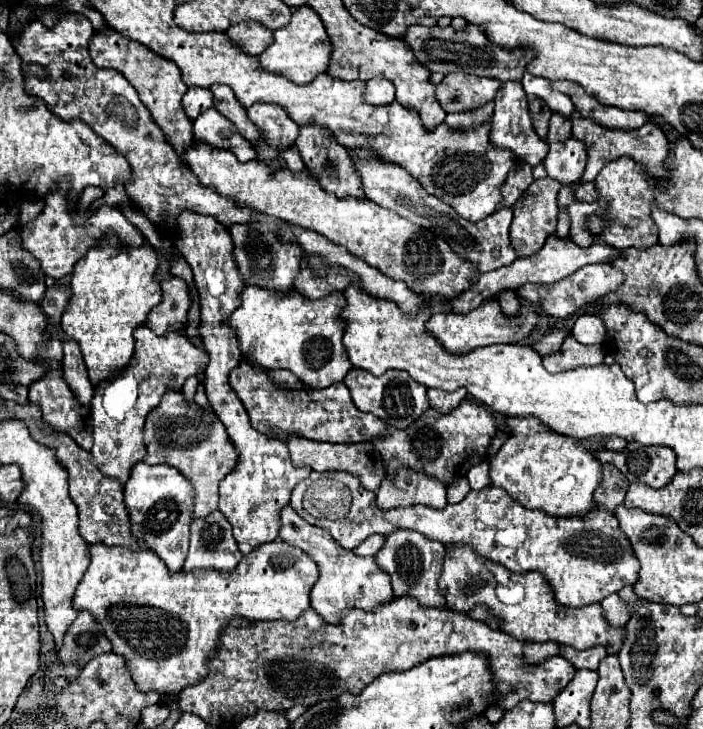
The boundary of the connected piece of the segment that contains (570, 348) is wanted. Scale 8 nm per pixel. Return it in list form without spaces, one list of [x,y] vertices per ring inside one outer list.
[[[568,335],[560,351],[542,355],[542,363],[548,373],[560,373],[578,365],[586,365],[586,367],[600,365],[604,361],[604,355],[606,351],[602,345],[582,345],[574,339],[574,335]]]

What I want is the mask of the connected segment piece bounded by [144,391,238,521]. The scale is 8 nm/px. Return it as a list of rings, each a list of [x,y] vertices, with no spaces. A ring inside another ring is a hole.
[[[168,391],[160,405],[148,415],[146,427],[144,427],[144,443],[148,449],[146,463],[158,465],[166,463],[170,467],[176,467],[188,481],[192,483],[196,495],[194,495],[194,519],[204,519],[218,507],[218,483],[234,469],[234,463],[238,461],[238,453],[234,451],[226,429],[222,427],[220,419],[210,413],[202,411],[196,403],[188,403],[182,393]]]

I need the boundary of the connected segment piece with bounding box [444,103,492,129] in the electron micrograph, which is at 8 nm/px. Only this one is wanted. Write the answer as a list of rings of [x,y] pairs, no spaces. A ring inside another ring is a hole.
[[[488,103],[486,107],[480,107],[478,111],[464,111],[464,113],[450,113],[446,115],[444,123],[452,129],[470,129],[470,127],[478,127],[482,123],[486,123],[490,119],[490,111],[492,111],[492,103]]]

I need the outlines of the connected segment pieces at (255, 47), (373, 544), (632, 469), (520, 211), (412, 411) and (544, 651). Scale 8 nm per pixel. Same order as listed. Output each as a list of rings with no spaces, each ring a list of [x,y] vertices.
[[[242,21],[238,25],[232,25],[226,35],[232,43],[238,43],[238,47],[248,55],[262,53],[272,39],[272,31],[254,21]]]
[[[370,535],[366,541],[362,541],[354,549],[354,553],[356,555],[376,555],[378,547],[382,547],[382,539],[384,539],[384,535]]]
[[[628,443],[620,455],[608,453],[630,483],[646,483],[648,487],[666,487],[676,475],[676,455],[670,447],[642,447]]]
[[[552,177],[536,179],[520,195],[520,199],[512,205],[514,221],[512,221],[512,227],[510,227],[510,241],[512,241],[512,247],[516,249],[518,257],[534,255],[538,249],[542,249],[546,239],[552,233],[556,233],[556,223],[558,223],[558,191],[560,191],[560,183],[556,179],[552,179]]]
[[[352,369],[352,371],[348,371],[344,383],[350,389],[352,401],[360,411],[380,415],[380,419],[384,419],[390,427],[396,427],[396,429],[410,427],[428,409],[426,387],[416,383],[406,371],[390,369],[384,375],[376,377],[366,369]]]
[[[548,641],[544,645],[532,645],[532,643],[528,643],[528,645],[524,645],[524,655],[526,655],[528,663],[542,663],[544,659],[548,659],[552,655],[558,655],[558,647],[560,645],[552,643],[552,641]]]

